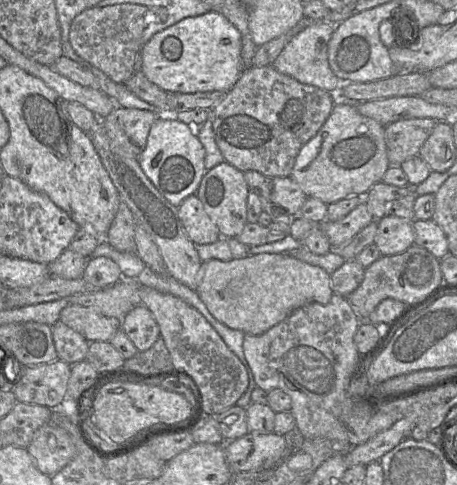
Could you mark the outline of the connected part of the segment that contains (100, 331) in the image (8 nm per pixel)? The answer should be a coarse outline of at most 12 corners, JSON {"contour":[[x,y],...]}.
{"contour":[[68,304],[59,320],[89,342],[109,342],[122,319]]}

